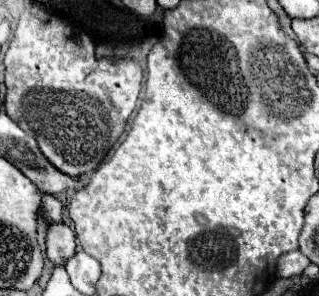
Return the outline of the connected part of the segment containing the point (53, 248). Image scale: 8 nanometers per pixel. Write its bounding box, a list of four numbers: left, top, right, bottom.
[46,224,76,266]

